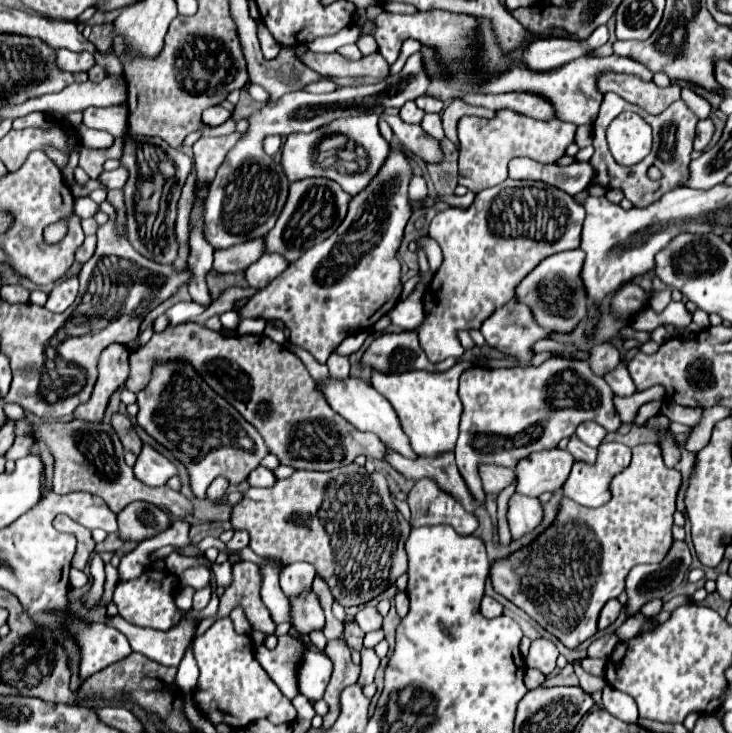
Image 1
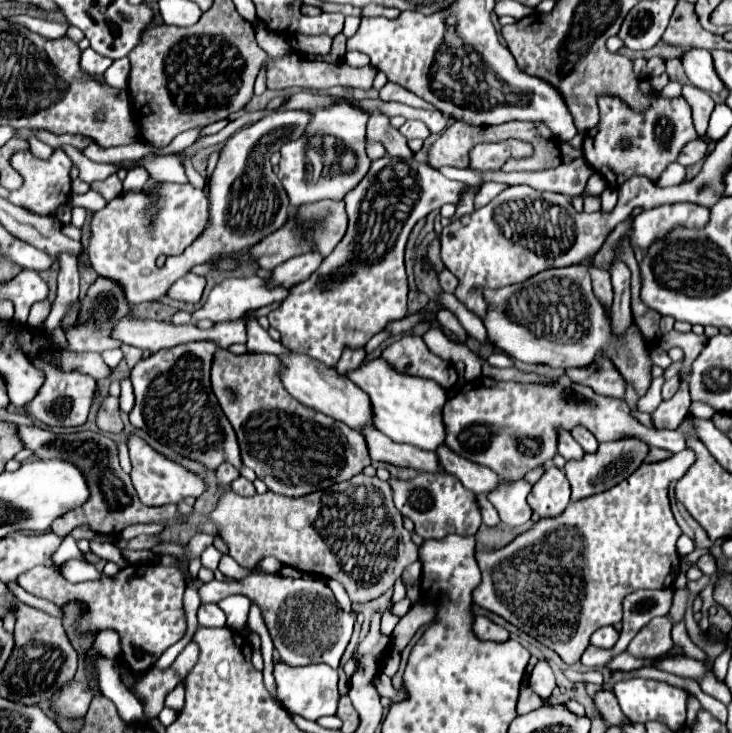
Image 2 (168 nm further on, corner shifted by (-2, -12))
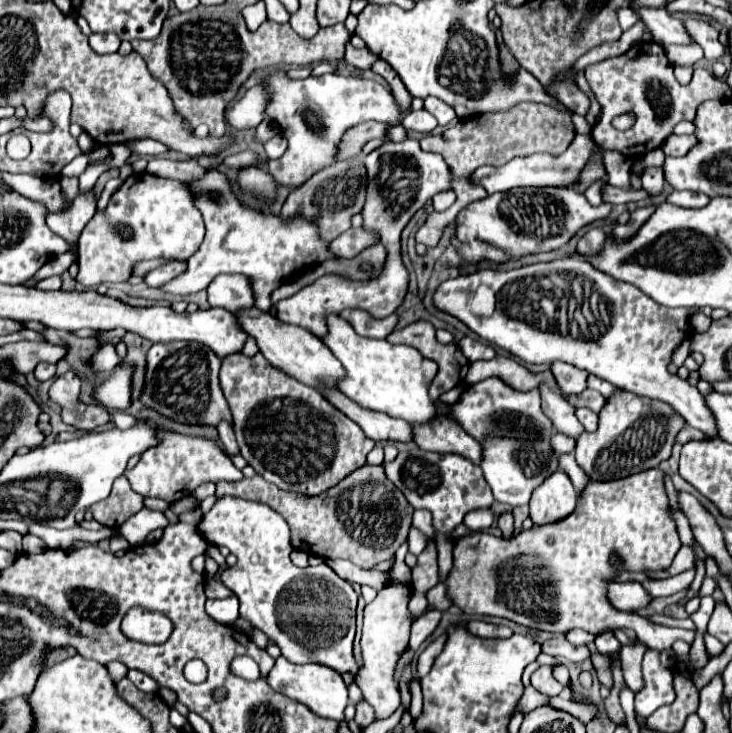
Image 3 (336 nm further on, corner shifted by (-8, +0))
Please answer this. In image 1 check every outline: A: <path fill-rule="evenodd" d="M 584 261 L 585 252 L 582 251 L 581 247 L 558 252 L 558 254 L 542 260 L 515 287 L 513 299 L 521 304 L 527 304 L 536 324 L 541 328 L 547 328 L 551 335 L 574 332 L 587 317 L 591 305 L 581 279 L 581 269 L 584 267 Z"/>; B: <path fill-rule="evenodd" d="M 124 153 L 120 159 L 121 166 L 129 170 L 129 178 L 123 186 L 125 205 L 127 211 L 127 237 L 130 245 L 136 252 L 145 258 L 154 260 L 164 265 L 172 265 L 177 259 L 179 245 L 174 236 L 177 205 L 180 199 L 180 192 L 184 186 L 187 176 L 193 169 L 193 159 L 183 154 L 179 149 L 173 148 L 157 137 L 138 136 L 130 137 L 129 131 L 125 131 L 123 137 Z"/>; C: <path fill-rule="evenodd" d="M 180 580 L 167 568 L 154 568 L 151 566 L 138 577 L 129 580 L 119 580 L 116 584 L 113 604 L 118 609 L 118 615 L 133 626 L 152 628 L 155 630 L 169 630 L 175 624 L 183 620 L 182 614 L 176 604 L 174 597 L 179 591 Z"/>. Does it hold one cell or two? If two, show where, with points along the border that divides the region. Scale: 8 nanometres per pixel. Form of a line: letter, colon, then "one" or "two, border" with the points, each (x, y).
A: one
B: one
C: one

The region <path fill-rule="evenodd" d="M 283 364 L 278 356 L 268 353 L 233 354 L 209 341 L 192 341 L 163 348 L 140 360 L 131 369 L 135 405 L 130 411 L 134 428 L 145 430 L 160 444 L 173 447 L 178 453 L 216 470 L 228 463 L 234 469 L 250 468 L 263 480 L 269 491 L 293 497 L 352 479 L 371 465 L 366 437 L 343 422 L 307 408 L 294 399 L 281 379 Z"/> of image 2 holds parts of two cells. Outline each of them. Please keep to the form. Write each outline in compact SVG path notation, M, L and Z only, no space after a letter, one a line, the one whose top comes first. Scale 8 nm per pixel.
M192 341L163 348L137 362L129 375L135 395L129 421L135 429L145 430L160 444L173 447L210 470L224 463L241 470L244 465L236 431L211 389L210 370L218 347L218 343Z
M218 347L210 370L211 389L236 431L243 465L263 480L269 491L293 497L352 479L371 465L366 437L343 422L307 408L294 399L281 379L283 364L268 353L233 354Z

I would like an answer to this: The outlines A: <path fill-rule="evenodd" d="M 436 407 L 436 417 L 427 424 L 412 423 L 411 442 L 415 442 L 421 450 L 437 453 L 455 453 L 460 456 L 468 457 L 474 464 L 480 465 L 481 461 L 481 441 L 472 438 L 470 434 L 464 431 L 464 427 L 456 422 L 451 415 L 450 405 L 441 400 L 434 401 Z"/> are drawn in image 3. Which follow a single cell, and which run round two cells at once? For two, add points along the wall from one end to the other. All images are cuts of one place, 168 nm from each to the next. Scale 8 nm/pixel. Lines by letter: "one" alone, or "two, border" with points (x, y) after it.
A: one

